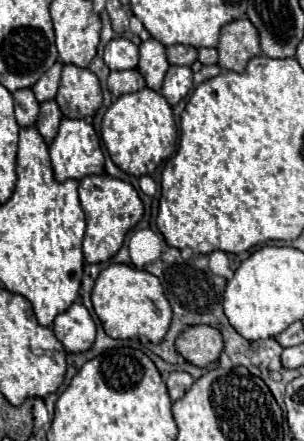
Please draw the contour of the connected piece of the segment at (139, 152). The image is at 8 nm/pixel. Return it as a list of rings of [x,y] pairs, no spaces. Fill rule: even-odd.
[[[150,88],[120,96],[104,114],[102,142],[114,164],[136,178],[152,174],[176,150],[176,124],[166,98]]]

